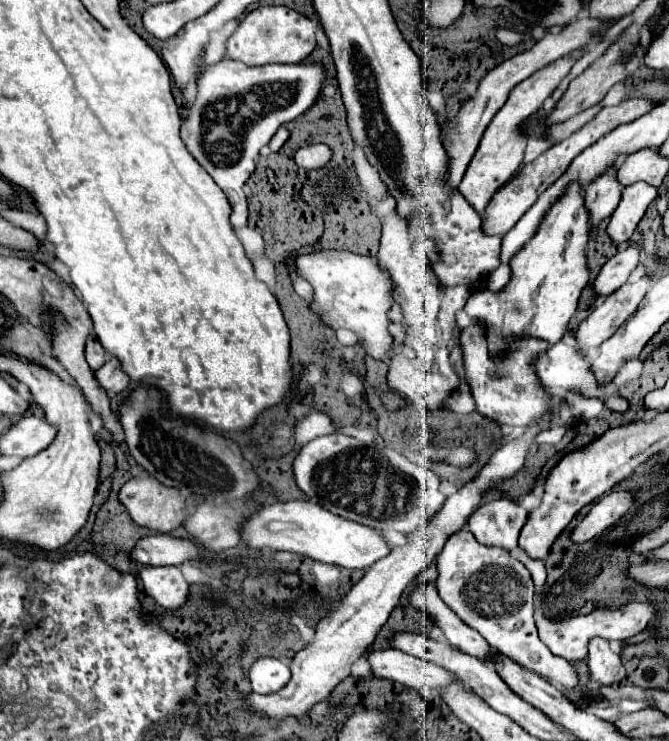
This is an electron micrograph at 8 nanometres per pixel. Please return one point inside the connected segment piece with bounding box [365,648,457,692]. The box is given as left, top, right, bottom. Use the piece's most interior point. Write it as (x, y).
(424, 676)

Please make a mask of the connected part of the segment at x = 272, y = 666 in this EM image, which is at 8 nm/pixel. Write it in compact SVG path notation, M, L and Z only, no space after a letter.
M259 658L249 672L253 692L257 694L275 694L289 682L289 678L289 666L277 658Z

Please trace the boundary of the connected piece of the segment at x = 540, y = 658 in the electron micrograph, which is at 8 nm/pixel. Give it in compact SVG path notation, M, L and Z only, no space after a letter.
M469 530L455 532L435 558L435 588L441 600L473 630L477 630L495 650L511 656L517 664L537 672L551 684L577 686L577 674L569 662L555 656L539 638L533 618L533 580L527 568L499 546L485 546Z

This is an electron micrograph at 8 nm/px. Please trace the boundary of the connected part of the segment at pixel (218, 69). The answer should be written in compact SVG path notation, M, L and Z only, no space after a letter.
M221 60L203 68L197 80L197 100L183 122L189 130L183 134L183 142L225 192L233 208L231 226L235 230L247 224L247 198L243 194L243 184L255 170L259 150L285 122L295 120L319 100L325 80L327 70L321 62L247 66L235 60Z

